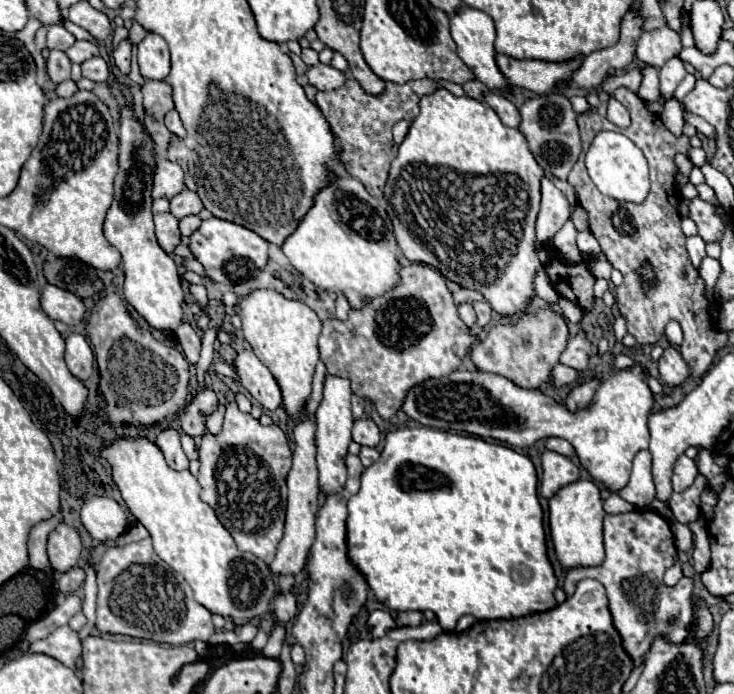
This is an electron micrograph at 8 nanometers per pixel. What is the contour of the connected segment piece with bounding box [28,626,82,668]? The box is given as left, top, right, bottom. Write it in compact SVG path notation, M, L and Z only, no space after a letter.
M62 626L62 628L56 628L48 638L30 644L28 652L48 654L48 656L60 660L64 666L74 668L76 660L82 654L82 640L80 640L78 632L70 630L68 626Z

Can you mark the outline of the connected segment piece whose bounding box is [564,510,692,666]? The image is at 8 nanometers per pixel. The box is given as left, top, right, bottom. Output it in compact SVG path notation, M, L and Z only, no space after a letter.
M632 510L626 514L604 516L604 546L606 558L600 566L570 568L566 572L564 590L572 596L576 584L584 578L594 578L604 584L610 600L610 612L614 626L622 636L626 652L640 664L640 658L648 652L652 640L658 634L666 634L670 642L686 640L688 624L692 620L692 580L682 578L674 588L664 586L662 576L674 564L676 546L668 522L654 510Z

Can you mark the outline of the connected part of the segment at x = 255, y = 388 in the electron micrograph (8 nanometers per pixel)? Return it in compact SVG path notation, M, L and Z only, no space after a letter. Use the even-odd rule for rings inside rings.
M240 350L236 356L236 372L240 384L266 408L276 410L282 406L282 392L272 372L256 358L252 350Z

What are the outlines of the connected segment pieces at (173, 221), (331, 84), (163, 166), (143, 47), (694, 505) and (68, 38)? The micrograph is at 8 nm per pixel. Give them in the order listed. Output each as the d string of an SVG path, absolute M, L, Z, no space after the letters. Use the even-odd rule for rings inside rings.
M154 214L154 224L156 224L156 238L160 248L166 254L174 254L174 248L180 244L180 228L178 228L178 218L172 214Z
M314 66L306 72L306 78L308 78L308 84L314 86L316 90L334 90L334 88L340 88L344 82L346 82L346 74L332 68L332 66Z
M158 160L156 172L154 172L152 198L172 200L184 188L186 186L184 186L184 172L182 172L182 168L178 168L178 164L174 164L170 160Z
M148 34L138 44L138 64L144 78L164 80L170 72L170 52L166 48L166 40L158 34Z
M698 474L694 484L686 488L684 492L674 492L668 500L668 506L674 514L674 518L682 524L696 522L700 516L700 494L708 488L708 478Z
M50 26L48 28L48 38L46 38L46 46L52 50L66 50L76 42L76 38L64 28L64 26Z

